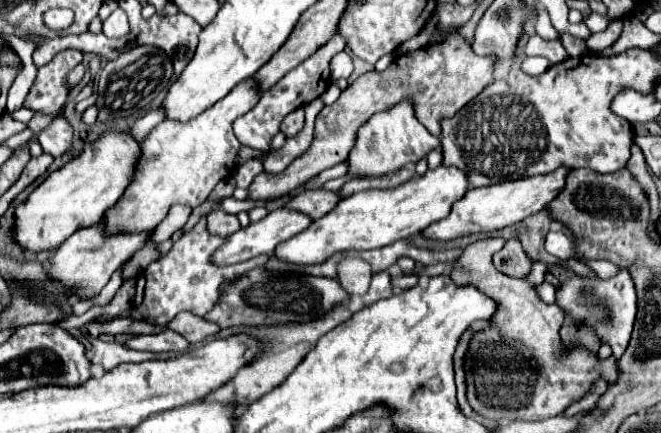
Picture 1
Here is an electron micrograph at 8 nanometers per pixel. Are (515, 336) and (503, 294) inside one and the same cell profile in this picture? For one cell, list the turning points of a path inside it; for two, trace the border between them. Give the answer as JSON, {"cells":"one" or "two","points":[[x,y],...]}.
{"cells":"one","points":[[513,315]]}

